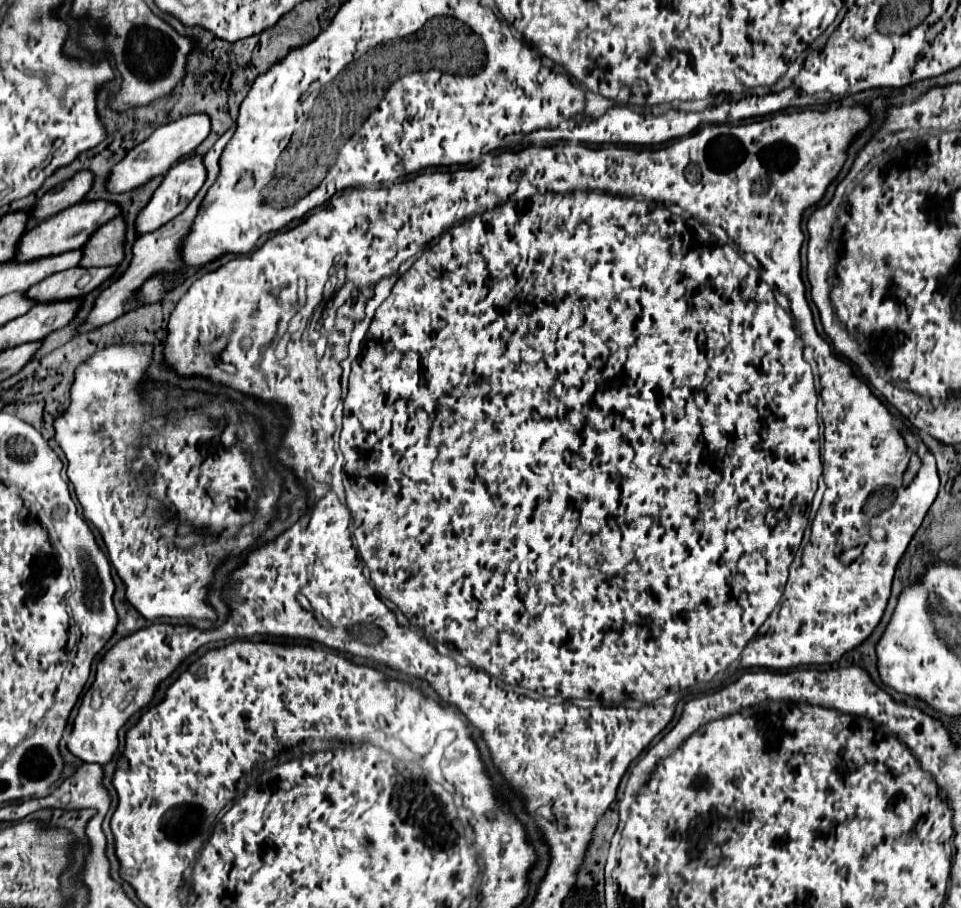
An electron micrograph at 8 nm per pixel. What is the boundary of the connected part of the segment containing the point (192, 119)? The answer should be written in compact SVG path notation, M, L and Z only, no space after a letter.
M206 113L186 115L172 123L158 127L144 143L136 145L120 163L114 165L106 187L112 193L124 193L124 191L144 185L148 179L152 179L156 175L164 175L180 157L194 153L194 149L208 137L208 133L210 133L210 117Z

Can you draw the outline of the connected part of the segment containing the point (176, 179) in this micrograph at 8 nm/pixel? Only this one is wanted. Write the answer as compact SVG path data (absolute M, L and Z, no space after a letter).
M190 155L190 157L182 159L182 161L178 161L178 163L166 173L162 185L154 191L154 195L152 195L148 207L146 207L146 209L138 215L138 219L136 219L136 229L138 229L140 235L142 235L142 233L150 233L150 231L162 227L164 223L168 223L170 219L174 219L176 215L180 215L180 213L188 207L188 203L196 197L196 193L200 191L200 187L202 187L204 181L206 181L206 165L204 165L202 159L204 159L204 157Z

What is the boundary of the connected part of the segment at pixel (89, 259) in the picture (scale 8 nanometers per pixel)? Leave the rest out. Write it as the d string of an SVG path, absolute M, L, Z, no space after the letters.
M122 215L114 217L102 225L84 245L84 261L80 267L108 267L118 265L124 259L124 237L126 219Z

